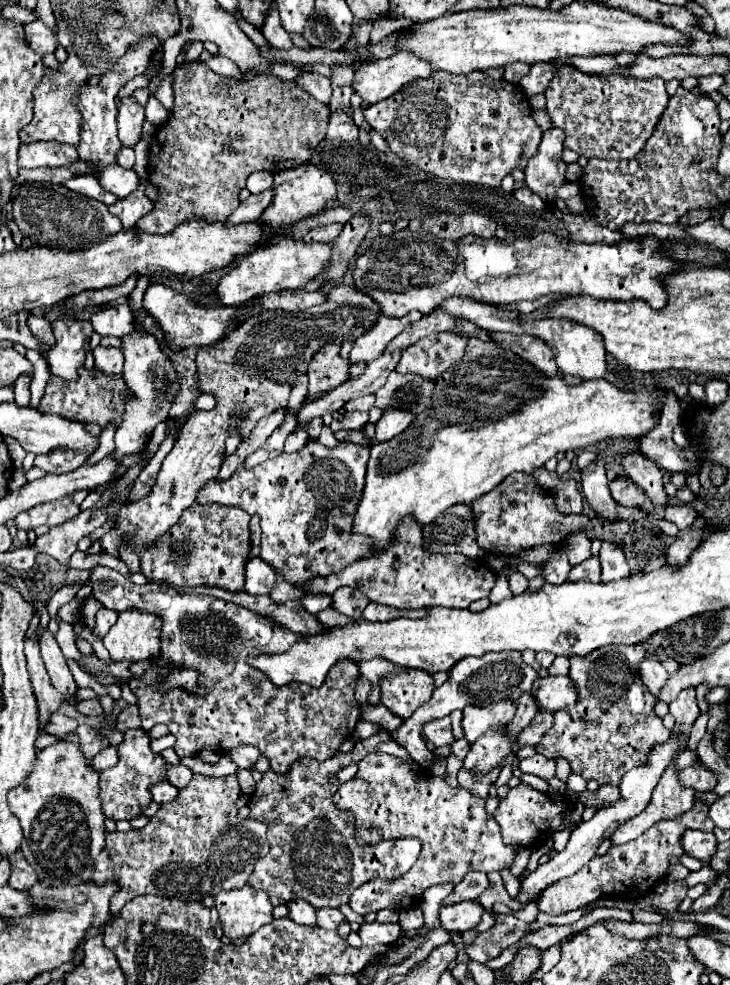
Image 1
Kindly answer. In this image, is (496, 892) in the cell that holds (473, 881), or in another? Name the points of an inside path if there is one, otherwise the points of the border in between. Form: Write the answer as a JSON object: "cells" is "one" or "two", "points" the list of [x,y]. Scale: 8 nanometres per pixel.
{"cells":"two","points":[[476,900],[478,899],[480,894],[482,894],[490,887],[490,881],[488,879],[487,874]]}

